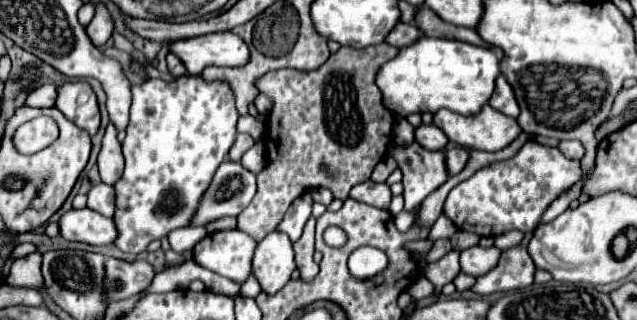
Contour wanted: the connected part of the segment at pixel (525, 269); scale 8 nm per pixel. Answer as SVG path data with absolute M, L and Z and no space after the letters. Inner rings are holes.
M533 232L526 233L523 241L515 248L509 248L501 254L499 264L489 270L487 274L479 276L473 284L473 292L487 296L495 292L509 292L517 288L525 288L533 284L533 274L535 274L535 264L531 262L531 256L527 251Z

